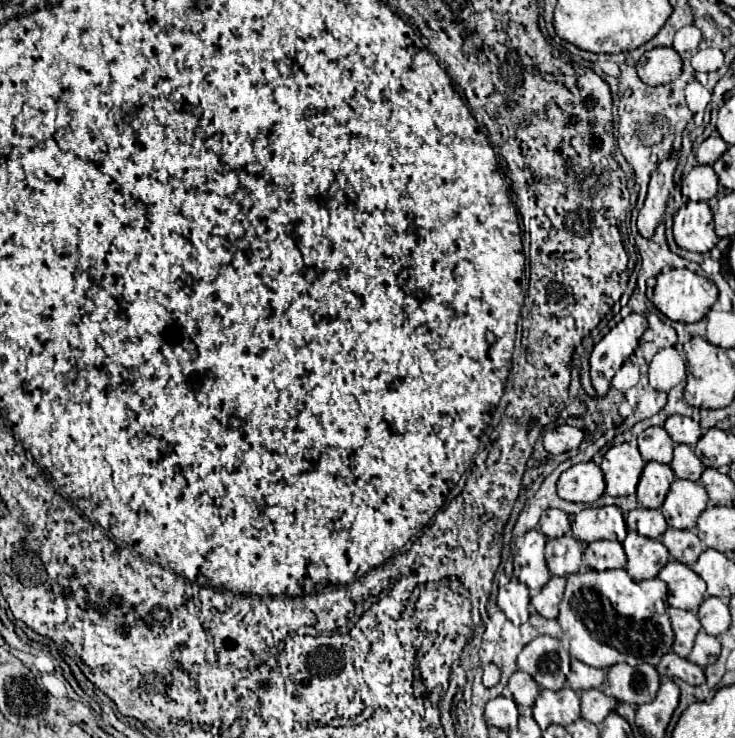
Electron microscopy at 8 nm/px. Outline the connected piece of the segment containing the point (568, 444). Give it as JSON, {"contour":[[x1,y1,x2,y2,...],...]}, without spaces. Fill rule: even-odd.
{"contour":[[564,424,544,434,544,448,548,454,562,454,562,452,578,448,582,438,584,438,582,430]]}

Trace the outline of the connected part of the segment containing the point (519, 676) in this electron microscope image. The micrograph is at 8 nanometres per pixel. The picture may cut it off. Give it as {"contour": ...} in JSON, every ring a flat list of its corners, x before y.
{"contour":[[520,670,512,674,512,678,508,680,508,688,510,688,516,704,522,704,522,706,532,706,540,692,540,686,536,684,536,680,532,680,532,676,528,676,526,672,520,672]]}

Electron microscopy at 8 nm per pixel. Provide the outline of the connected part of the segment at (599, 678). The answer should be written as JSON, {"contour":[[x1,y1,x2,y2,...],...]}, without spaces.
{"contour":[[572,658,572,670,568,674,568,684,572,690,588,690,588,688,602,688,606,680,606,670,592,668,576,658]]}

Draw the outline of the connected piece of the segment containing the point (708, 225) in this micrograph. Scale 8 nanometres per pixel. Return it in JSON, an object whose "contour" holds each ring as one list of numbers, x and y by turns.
{"contour":[[688,202,674,214,674,240,680,248,700,254,718,244,708,202]]}

